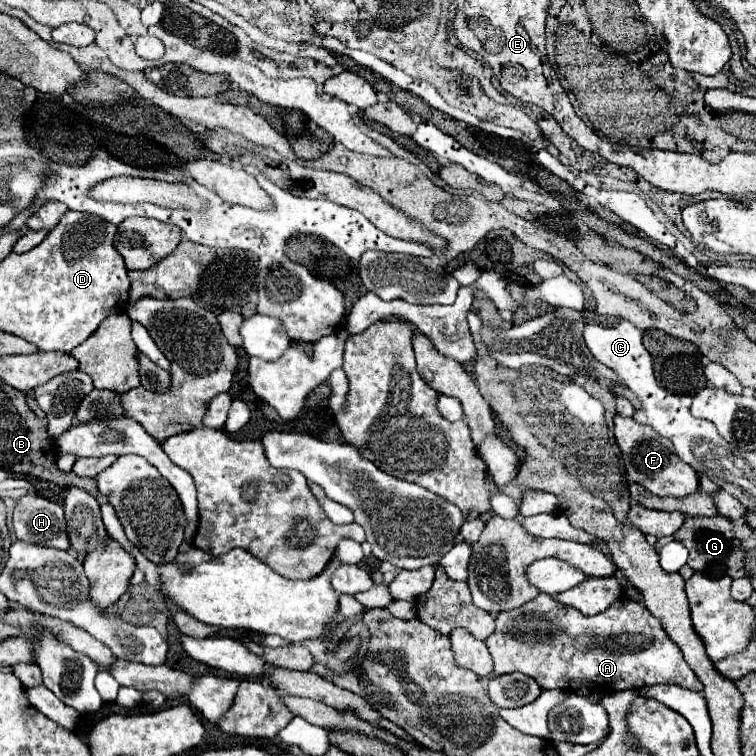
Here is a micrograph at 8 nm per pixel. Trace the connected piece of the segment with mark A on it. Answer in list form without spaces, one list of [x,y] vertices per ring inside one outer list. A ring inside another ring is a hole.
[[[539,593],[533,601],[517,609],[501,611],[495,623],[497,627],[493,635],[485,639],[485,645],[489,647],[497,675],[519,671],[533,677],[541,689],[579,689],[587,685],[599,693],[615,693],[647,685],[679,685],[691,691],[701,691],[701,681],[685,663],[681,651],[675,649],[675,643],[663,633],[661,623],[641,603],[633,603],[627,597],[621,597],[621,601],[615,601],[615,605],[603,613],[589,617],[575,607],[555,601],[555,597],[547,593]]]

